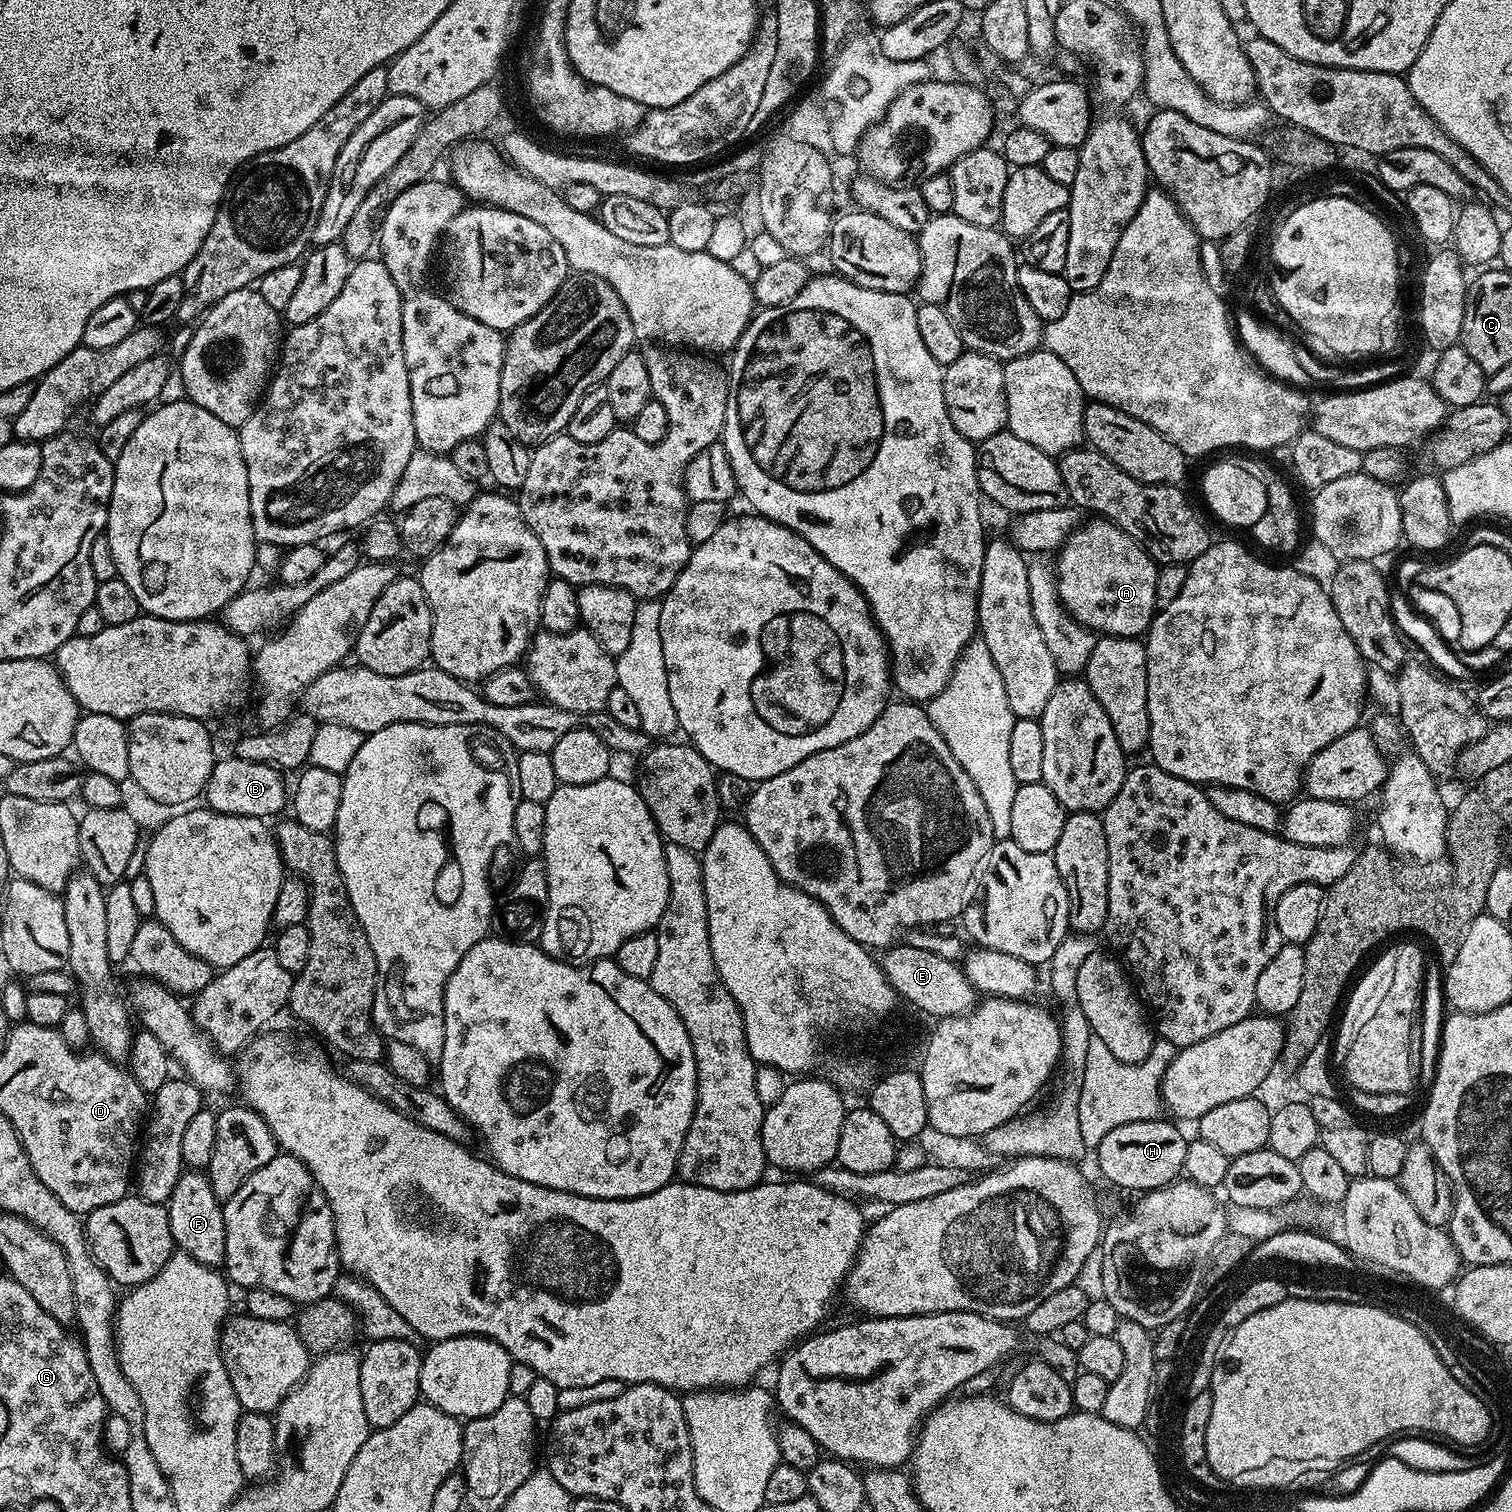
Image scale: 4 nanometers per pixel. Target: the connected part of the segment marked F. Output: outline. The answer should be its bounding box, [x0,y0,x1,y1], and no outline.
[167,1170,226,1269]

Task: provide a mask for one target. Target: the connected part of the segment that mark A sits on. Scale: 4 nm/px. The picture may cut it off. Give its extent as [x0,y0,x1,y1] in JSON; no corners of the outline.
[1054,518,1158,638]

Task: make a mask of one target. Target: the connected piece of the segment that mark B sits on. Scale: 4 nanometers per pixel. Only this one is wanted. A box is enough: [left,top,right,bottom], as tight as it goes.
[202,754,290,818]

